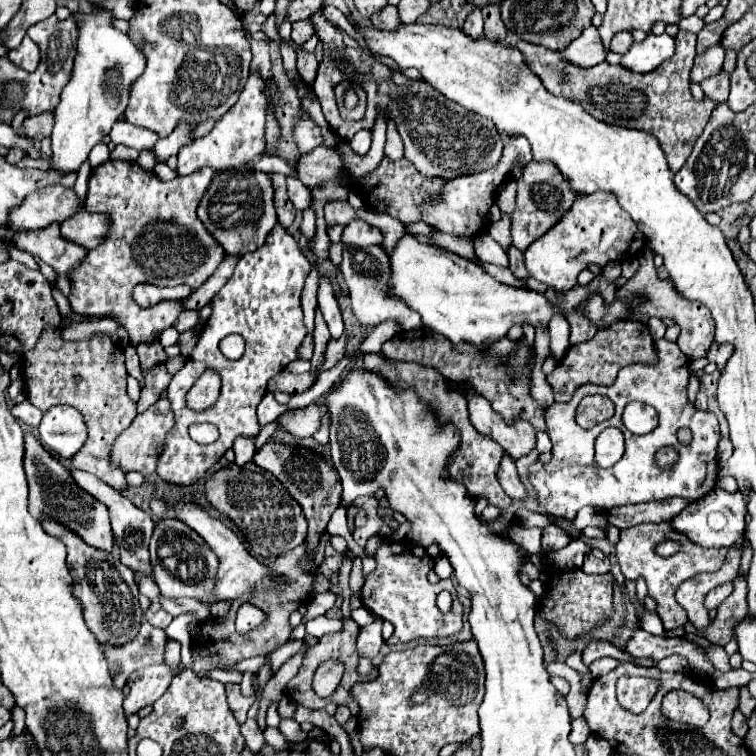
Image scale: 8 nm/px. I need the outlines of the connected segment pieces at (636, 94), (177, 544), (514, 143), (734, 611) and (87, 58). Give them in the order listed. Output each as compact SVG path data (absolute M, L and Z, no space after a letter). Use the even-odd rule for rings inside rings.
M684 32L684 38L678 36L678 48L674 56L646 74L638 74L622 66L612 66L608 62L596 64L592 68L582 68L564 60L558 52L540 48L536 44L524 44L522 40L516 42L516 48L524 52L524 58L528 60L532 72L540 76L544 86L554 96L578 102L590 116L596 116L596 120L644 130L656 136L672 172L678 172L684 166L716 106L708 98L696 102L690 94L690 70L696 56L696 34L692 32ZM618 84L628 90L618 90Z
M178 518L160 520L154 528L150 540L150 564L154 570L154 580L166 598L194 598L202 604L216 606L220 600L214 596L216 586L216 570L218 570L218 556L212 548L204 542L198 532L186 526Z
M524 138L504 140L504 154L502 154L500 164L496 168L488 170L488 172L460 176L460 178L448 182L448 188L444 188L446 206L424 204L424 222L428 222L428 224L436 226L440 232L446 232L446 234L452 234L452 236L478 236L488 226L488 214L486 212L494 202L496 188L510 176L514 160L520 160L520 164L526 166L530 162L530 158L532 158L532 154L530 154L528 140L524 140Z
M736 576L734 578L734 590L732 594L720 604L718 614L714 622L708 626L706 632L702 632L704 638L718 646L726 646L734 638L734 628L744 620L748 614L748 604L746 604L746 578Z
M96 4L92 6L90 14L76 12L76 24L78 24L78 40L76 40L76 56L74 56L74 68L72 68L72 78L64 86L60 94L60 104L56 106L56 124L52 130L52 168L60 172L70 172L78 170L80 164L88 158L90 150L110 132L112 124L124 114L130 98L130 88L144 72L146 68L146 56L144 52L132 42L128 34L118 30L114 26L114 16L106 8L98 8Z

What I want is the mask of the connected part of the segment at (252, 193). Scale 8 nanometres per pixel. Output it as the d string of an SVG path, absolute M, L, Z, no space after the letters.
M248 168L220 170L204 194L204 202L200 202L198 216L228 256L244 256L256 252L276 224L272 194L274 190L268 174Z

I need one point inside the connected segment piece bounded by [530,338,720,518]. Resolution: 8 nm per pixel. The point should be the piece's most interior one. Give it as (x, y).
(570, 481)

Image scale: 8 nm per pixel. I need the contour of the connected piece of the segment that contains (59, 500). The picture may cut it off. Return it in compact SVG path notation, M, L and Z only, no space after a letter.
M26 434L24 440L26 440L24 468L28 476L28 486L30 486L32 516L40 518L40 514L48 514L54 520L68 524L68 528L72 528L74 532L80 532L86 544L92 544L94 548L100 548L100 550L112 550L112 528L110 528L108 510L104 508L104 504L88 496L82 488L76 488L68 470L58 460L54 460L52 454L48 454L32 434Z

